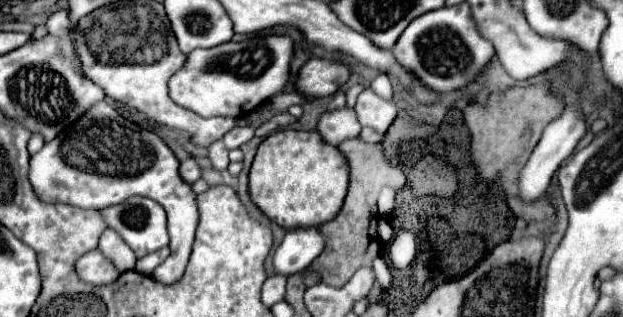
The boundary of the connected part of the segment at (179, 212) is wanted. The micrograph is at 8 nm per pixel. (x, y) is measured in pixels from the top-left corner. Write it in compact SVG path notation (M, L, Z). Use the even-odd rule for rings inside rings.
M102 101L94 105L98 109L98 125L102 125L102 159L92 163L88 169L72 167L60 153L60 137L46 143L42 151L30 157L30 183L42 201L68 203L82 209L104 209L118 205L132 195L144 195L166 207L168 213L168 235L170 235L170 257L152 271L152 279L164 285L172 285L182 279L188 257L192 253L194 231L198 225L196 195L190 185L178 175L178 159L168 145L154 133L138 127L124 119L110 103ZM96 167L96 169L94 169ZM54 191L62 197L54 197Z

